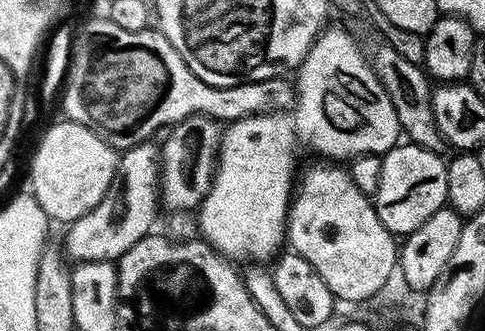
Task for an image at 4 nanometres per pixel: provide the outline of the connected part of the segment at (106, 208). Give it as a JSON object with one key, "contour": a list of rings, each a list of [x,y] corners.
{"contour":[[[151,141],[140,146],[131,146],[118,158],[118,173],[113,178],[106,196],[86,216],[67,227],[68,235],[62,241],[62,249],[73,263],[116,262],[130,252],[138,240],[142,240],[153,229],[158,210],[158,187],[162,154],[152,147]]]}

